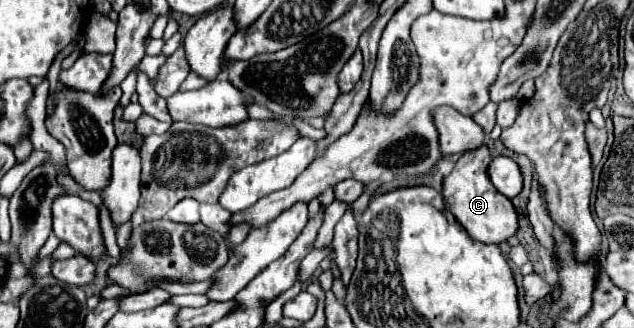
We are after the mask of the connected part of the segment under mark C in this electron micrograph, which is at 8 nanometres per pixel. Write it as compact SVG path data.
M487 147L463 153L455 163L453 173L443 179L443 201L475 241L499 245L517 233L519 219L513 203L505 195L497 193L497 189L493 189L493 183L487 177L489 163L491 155Z

